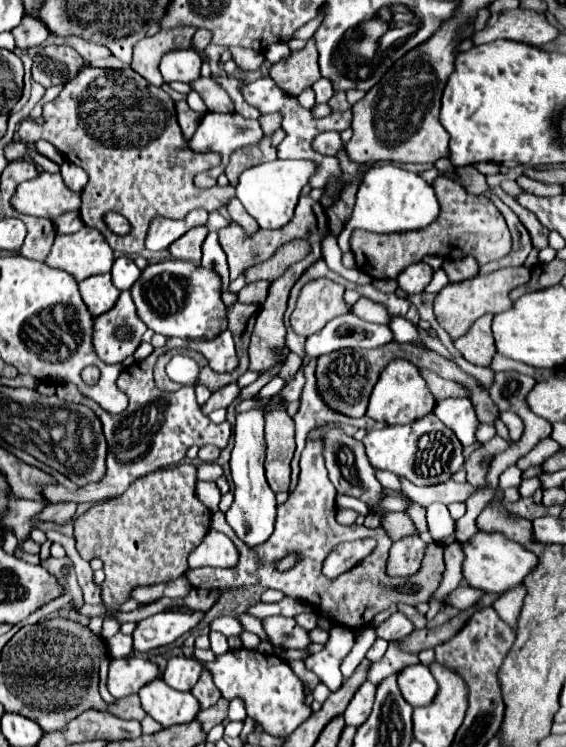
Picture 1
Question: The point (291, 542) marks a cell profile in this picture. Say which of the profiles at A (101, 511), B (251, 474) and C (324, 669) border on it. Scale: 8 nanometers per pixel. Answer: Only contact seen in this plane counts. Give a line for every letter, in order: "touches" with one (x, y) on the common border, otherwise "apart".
A: touches (210, 520)
B: touches (241, 539)
C: touches (343, 626)

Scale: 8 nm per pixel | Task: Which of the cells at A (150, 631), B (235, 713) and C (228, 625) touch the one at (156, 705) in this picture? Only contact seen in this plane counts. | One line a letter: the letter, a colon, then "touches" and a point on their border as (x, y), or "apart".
A: apart
B: apart
C: apart

